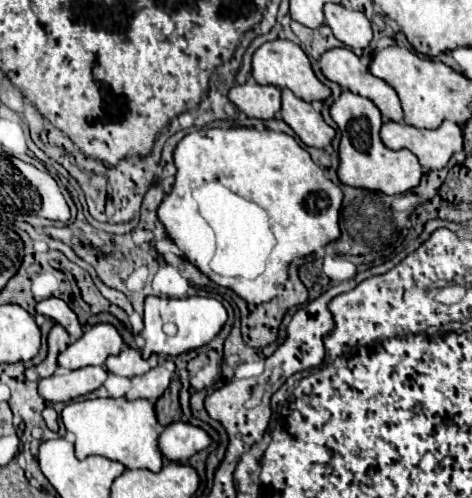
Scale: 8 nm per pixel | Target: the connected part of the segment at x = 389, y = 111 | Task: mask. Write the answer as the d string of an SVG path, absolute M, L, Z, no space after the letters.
M332 48L332 50L324 52L324 56L320 58L320 70L328 80L340 84L342 88L346 88L346 90L350 90L350 92L354 92L358 96L364 96L364 98L372 100L378 106L378 110L382 112L384 120L392 120L392 122L402 120L402 106L400 106L400 98L394 92L394 88L388 86L384 80L372 76L368 66L364 66L360 62L360 58L350 48Z

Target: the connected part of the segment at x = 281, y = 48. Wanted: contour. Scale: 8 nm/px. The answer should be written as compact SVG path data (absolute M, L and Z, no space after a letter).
M272 40L262 44L252 58L252 76L258 84L270 84L278 88L288 88L292 90L298 98L306 102L314 100L326 100L330 96L330 88L326 88L314 74L308 56L302 52L302 48L290 40Z

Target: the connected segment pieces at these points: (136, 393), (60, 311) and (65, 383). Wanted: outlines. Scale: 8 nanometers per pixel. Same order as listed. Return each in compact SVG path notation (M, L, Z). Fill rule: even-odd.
M164 360L162 364L154 366L146 374L134 376L130 390L126 392L126 398L128 400L146 398L150 402L156 402L164 394L164 390L168 388L172 374L174 374L174 362L172 360Z
M46 298L36 304L36 312L52 318L60 326L66 328L66 332L72 336L72 340L78 340L82 336L82 324L78 322L78 316L74 310L60 298Z
M86 366L78 370L60 370L50 378L38 382L38 392L48 402L70 402L100 388L106 380L102 366Z

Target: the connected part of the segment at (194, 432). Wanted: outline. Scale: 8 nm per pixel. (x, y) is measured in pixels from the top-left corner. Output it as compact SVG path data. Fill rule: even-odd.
M172 422L160 434L160 450L170 462L188 460L196 452L210 446L210 436L188 422Z

